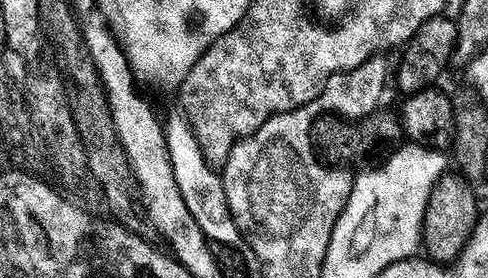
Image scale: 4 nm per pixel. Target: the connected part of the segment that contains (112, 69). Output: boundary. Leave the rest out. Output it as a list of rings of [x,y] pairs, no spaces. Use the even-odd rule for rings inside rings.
[[[89,30],[88,43],[91,54],[101,76],[112,110],[120,142],[128,154],[131,165],[143,188],[145,215],[152,226],[172,244],[174,253],[187,249],[190,245],[206,243],[207,237],[197,224],[195,215],[184,198],[176,180],[169,146],[168,133],[164,131],[150,102],[135,93],[137,78],[133,74],[129,59],[120,43],[105,30]]]

